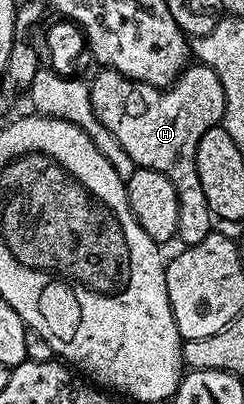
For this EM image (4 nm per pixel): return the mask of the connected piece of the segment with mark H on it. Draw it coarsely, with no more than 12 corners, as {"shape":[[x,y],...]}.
{"shape":[[211,67],[168,89],[102,68],[91,107],[138,167],[179,195],[177,237],[214,228],[197,148],[225,120]]}

